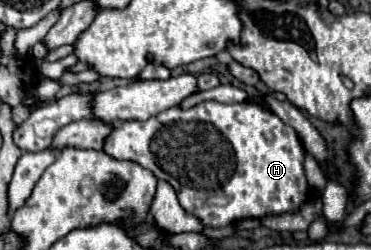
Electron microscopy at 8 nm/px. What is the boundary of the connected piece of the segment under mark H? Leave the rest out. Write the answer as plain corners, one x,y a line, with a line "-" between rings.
206,100
188,110
180,106
168,108
144,122
118,122
102,150
112,158
138,162
158,180
168,182
176,190
180,206
196,216
204,228
222,228
244,218
296,212
306,200
314,198
304,176
304,150
296,130
256,102
220,104

